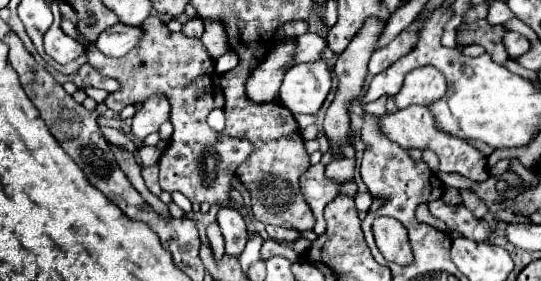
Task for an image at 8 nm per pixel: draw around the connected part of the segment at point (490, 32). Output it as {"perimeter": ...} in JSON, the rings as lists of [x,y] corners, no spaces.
{"perimeter":[[[477,20],[471,24],[461,24],[457,30],[457,44],[467,46],[467,44],[481,44],[487,54],[501,66],[509,60],[509,54],[501,42],[503,36],[503,26],[491,26],[487,20]]]}

